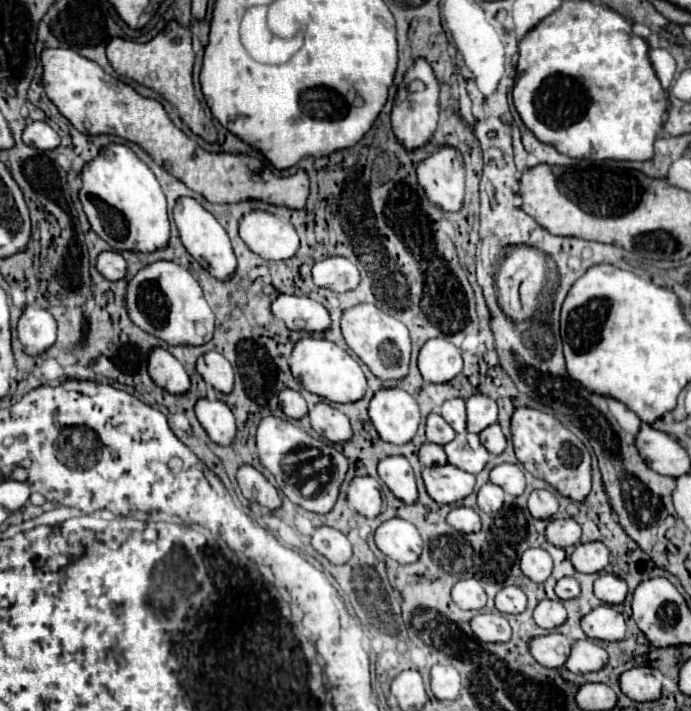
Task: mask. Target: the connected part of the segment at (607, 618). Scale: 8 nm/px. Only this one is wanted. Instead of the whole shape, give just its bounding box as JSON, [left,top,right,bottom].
[580,604,626,640]

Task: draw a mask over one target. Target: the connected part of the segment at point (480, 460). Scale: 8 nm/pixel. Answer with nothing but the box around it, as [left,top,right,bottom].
[444,432,490,474]

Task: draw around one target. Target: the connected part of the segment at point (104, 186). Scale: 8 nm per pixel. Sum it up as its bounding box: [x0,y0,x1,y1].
[78,144,170,252]

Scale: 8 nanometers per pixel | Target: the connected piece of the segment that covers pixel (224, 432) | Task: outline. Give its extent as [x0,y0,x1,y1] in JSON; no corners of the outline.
[194,398,236,446]

